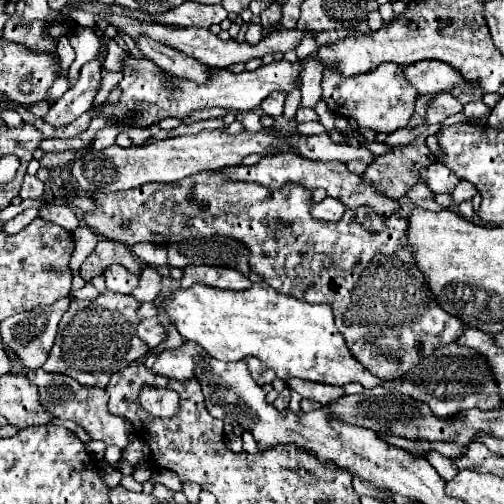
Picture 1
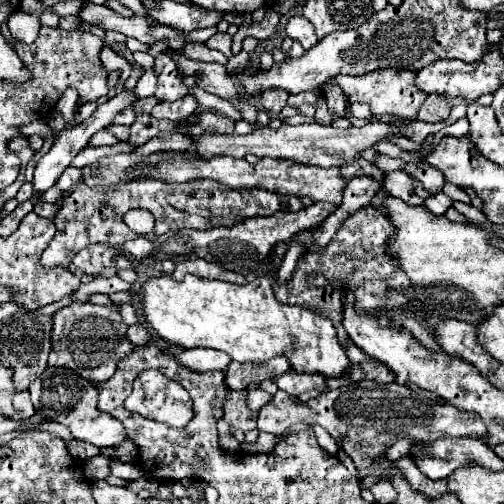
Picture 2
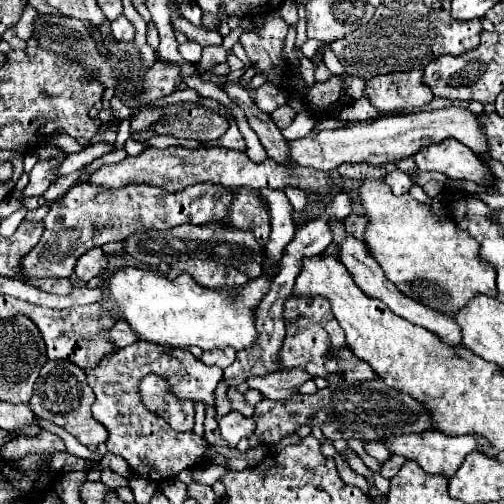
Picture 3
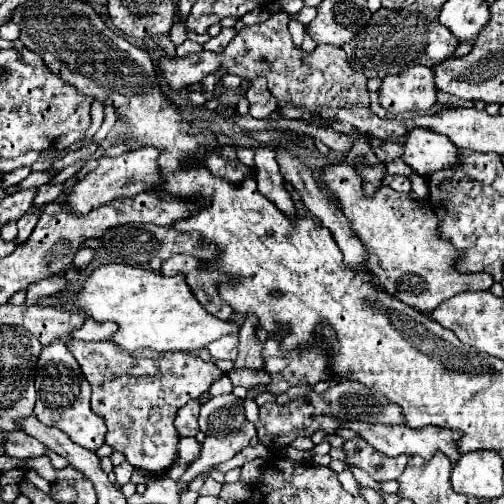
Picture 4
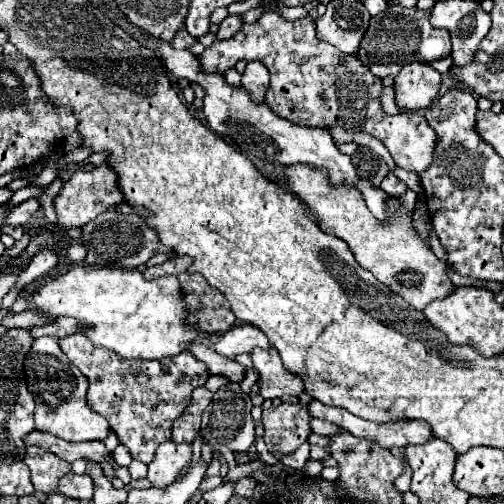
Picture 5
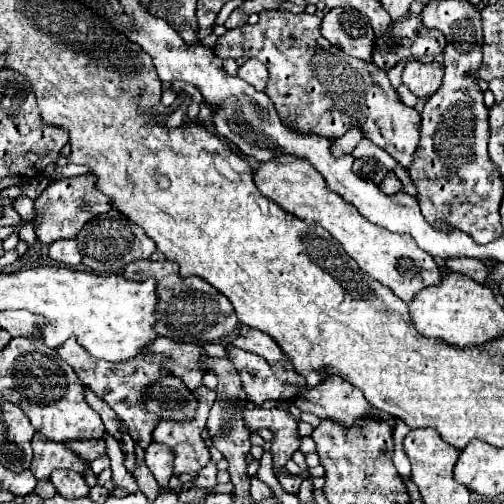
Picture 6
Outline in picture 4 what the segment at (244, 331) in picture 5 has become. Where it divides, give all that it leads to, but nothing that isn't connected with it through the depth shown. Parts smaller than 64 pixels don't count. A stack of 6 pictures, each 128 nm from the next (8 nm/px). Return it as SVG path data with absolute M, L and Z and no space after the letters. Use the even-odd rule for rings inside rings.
M230 334L230 336L222 336L220 340L212 342L208 346L208 352L212 356L212 362L218 360L236 360L236 352L238 352L238 334Z

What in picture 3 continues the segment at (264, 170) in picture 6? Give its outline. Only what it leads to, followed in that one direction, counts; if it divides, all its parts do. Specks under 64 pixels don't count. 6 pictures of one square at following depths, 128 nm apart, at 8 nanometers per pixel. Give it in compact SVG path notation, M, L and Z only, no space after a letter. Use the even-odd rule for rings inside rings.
M364 180L358 194L370 220L364 232L366 246L374 252L372 256L388 280L408 298L454 316L476 294L498 296L494 266L480 258L480 244L468 232L456 228L454 220L446 220L446 216L420 204L410 194L394 196L390 186L380 180Z

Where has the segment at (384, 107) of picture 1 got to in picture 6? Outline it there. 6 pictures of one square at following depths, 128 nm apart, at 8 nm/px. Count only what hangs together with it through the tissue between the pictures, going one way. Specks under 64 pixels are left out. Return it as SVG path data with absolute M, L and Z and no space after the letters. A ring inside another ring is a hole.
M410 60L402 72L402 82L408 86L408 90L414 96L426 100L440 88L442 76L444 76L444 68L438 62L424 64L420 60Z

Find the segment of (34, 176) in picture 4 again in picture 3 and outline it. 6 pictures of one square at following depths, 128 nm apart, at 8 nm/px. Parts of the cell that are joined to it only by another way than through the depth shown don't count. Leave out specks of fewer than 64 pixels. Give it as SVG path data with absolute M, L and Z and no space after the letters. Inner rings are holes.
M102 141L95 143L80 152L68 155L66 160L60 165L60 168L58 168L59 176L68 175L74 171L80 170L95 159L111 152L113 148L114 142Z

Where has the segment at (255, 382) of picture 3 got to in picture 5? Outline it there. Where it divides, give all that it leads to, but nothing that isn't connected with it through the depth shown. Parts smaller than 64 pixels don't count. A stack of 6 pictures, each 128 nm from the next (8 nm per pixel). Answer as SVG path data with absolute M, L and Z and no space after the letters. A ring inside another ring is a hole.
M202 342L190 344L188 350L192 352L192 356L196 356L198 360L202 360L210 368L210 374L222 374L222 376L230 378L232 382L242 382L244 376L246 376L246 368L242 364L238 364L238 362L234 362L230 358L218 356L212 348L208 348Z

